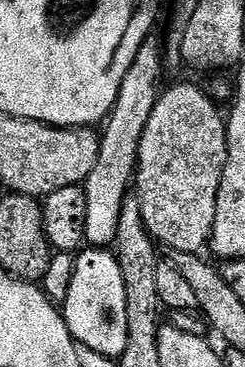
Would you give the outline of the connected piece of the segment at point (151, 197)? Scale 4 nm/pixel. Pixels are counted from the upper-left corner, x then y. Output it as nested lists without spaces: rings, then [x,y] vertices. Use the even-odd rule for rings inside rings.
[[[177,84],[174,88],[166,87],[162,91],[160,98],[157,99],[155,110],[151,110],[151,118],[147,122],[147,126],[143,130],[143,138],[139,146],[139,154],[137,155],[137,175],[135,177],[135,194],[140,198],[143,206],[143,220],[145,228],[158,245],[169,247],[173,252],[196,252],[202,251],[201,247],[210,243],[213,235],[213,227],[215,226],[215,206],[219,198],[219,190],[223,182],[223,174],[225,173],[225,163],[227,162],[227,154],[229,153],[229,134],[227,131],[227,120],[216,103],[211,99],[208,91],[204,87],[196,88],[193,84]]]

